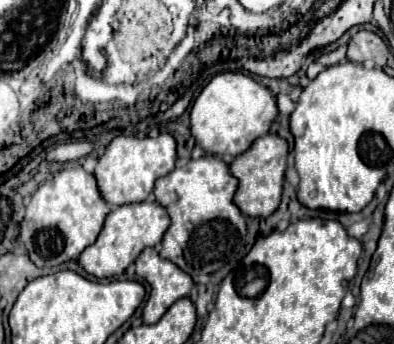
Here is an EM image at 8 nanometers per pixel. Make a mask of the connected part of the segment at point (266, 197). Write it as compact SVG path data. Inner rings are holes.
M267 134L255 140L255 144L243 154L237 156L231 164L233 176L239 180L239 190L235 194L235 204L241 208L243 214L251 218L267 218L271 216L283 196L283 182L285 182L285 170L287 170L287 156L289 156L289 144L279 134Z

